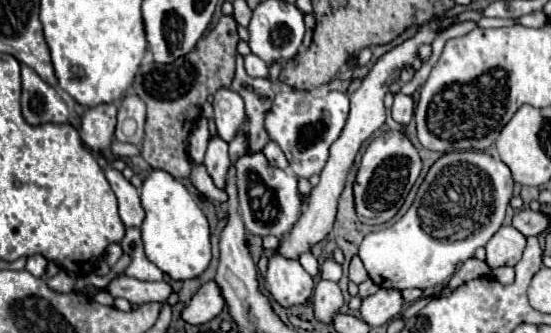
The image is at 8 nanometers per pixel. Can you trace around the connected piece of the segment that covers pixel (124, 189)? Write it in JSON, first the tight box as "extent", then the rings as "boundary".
{"extent":[105,167,143,227],"boundary":[[[107,167],[105,169],[105,177],[113,189],[113,193],[117,195],[119,201],[119,217],[123,221],[123,225],[129,227],[139,227],[143,223],[143,207],[141,207],[141,199],[139,199],[139,191],[121,175],[121,171]]]}

